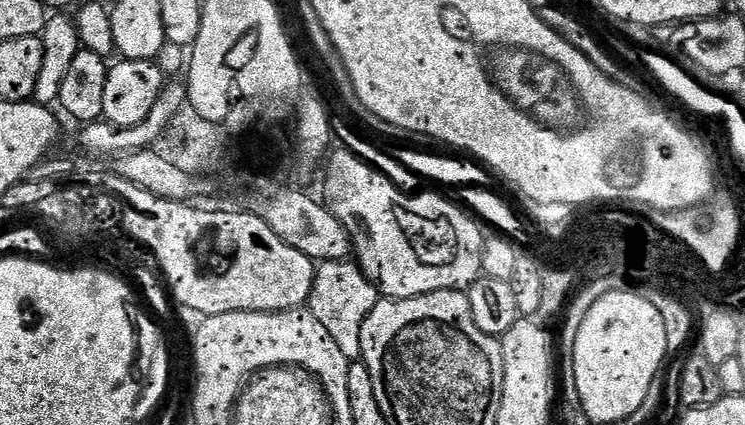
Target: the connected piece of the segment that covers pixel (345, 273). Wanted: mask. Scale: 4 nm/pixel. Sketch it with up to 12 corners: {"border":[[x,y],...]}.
{"border":[[350,260],[317,265],[308,310],[350,362],[379,289]]}

